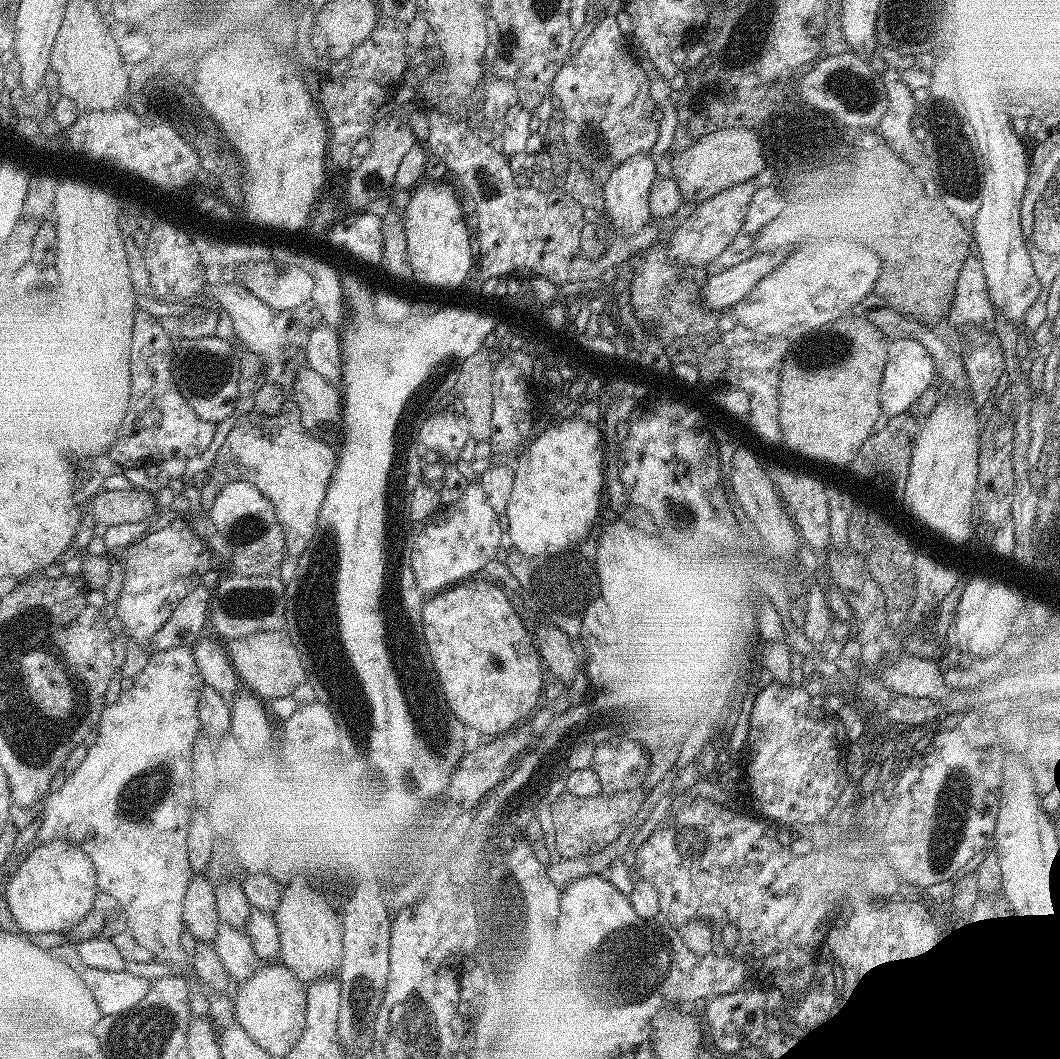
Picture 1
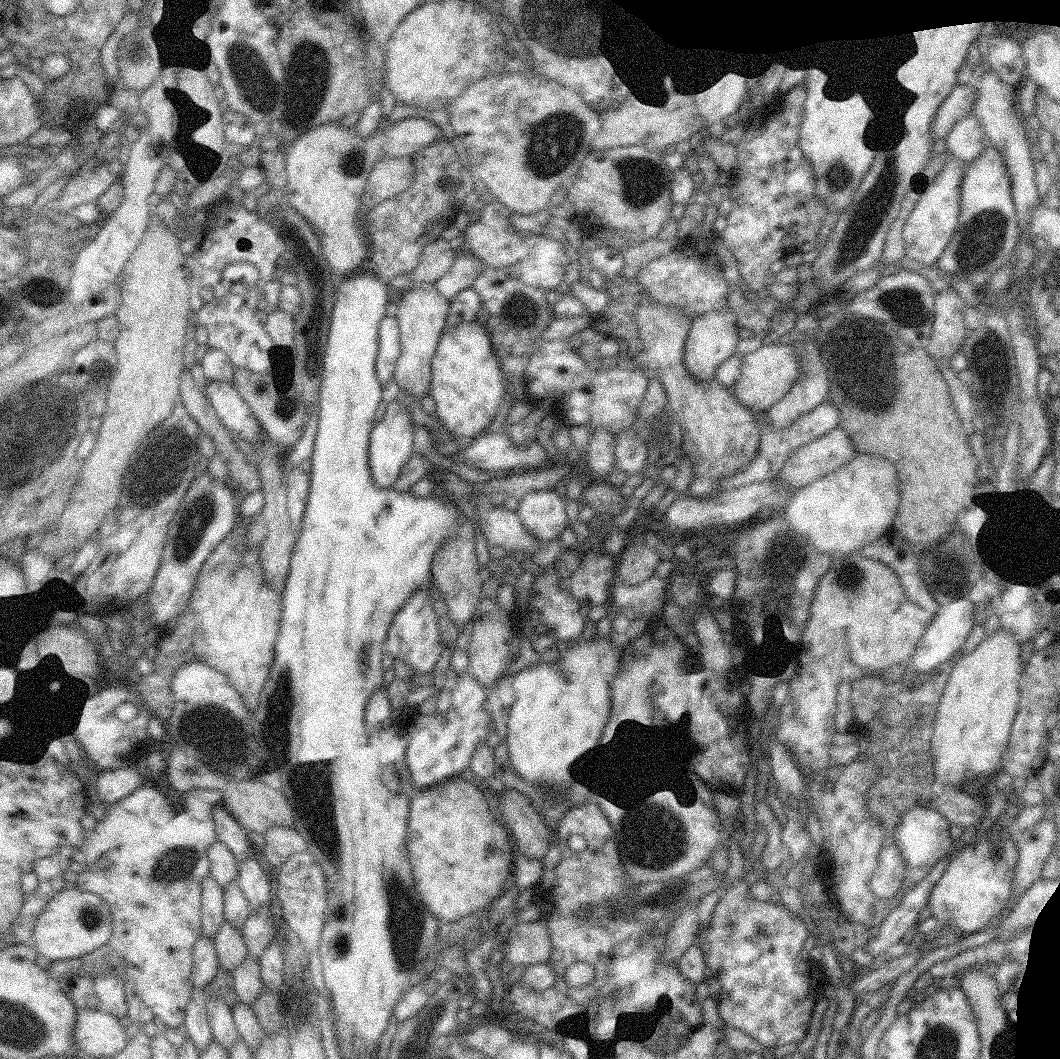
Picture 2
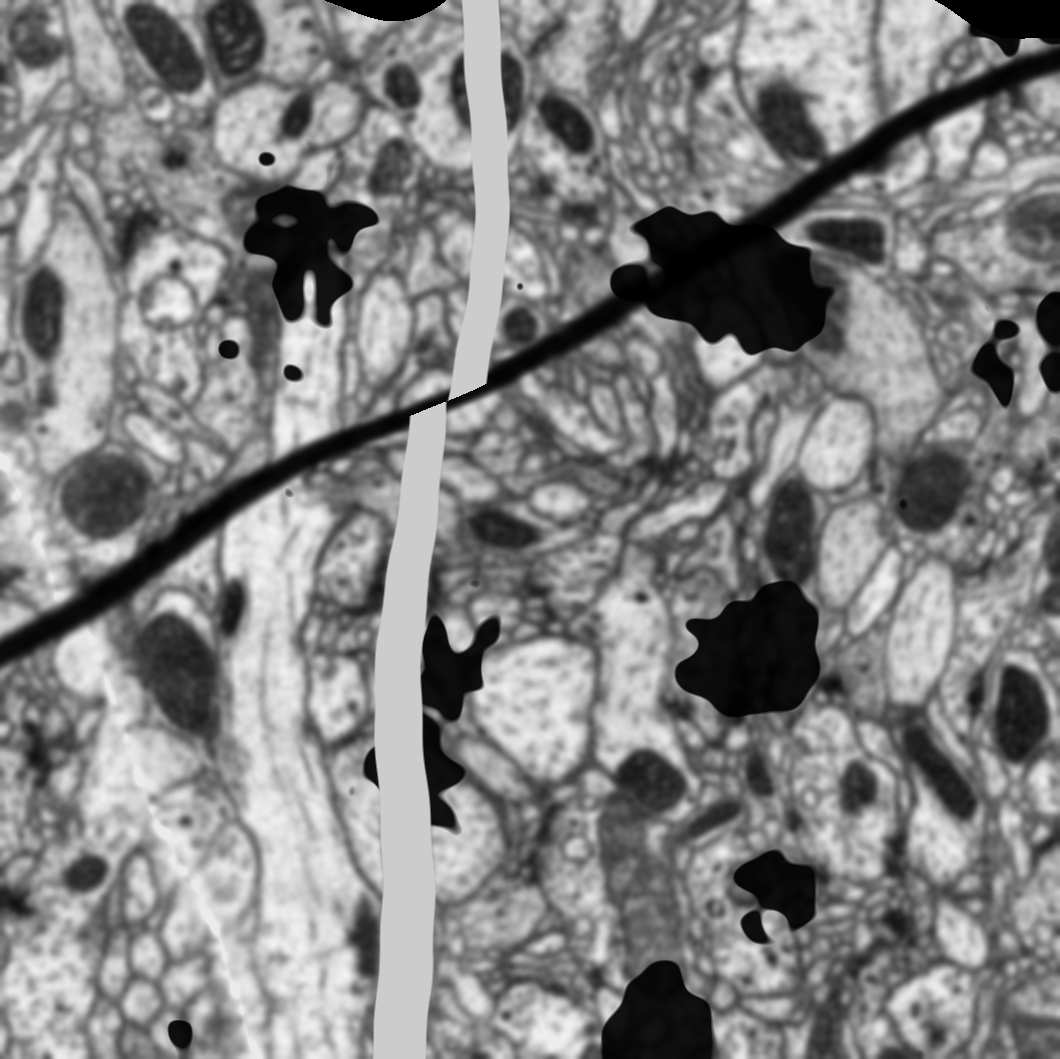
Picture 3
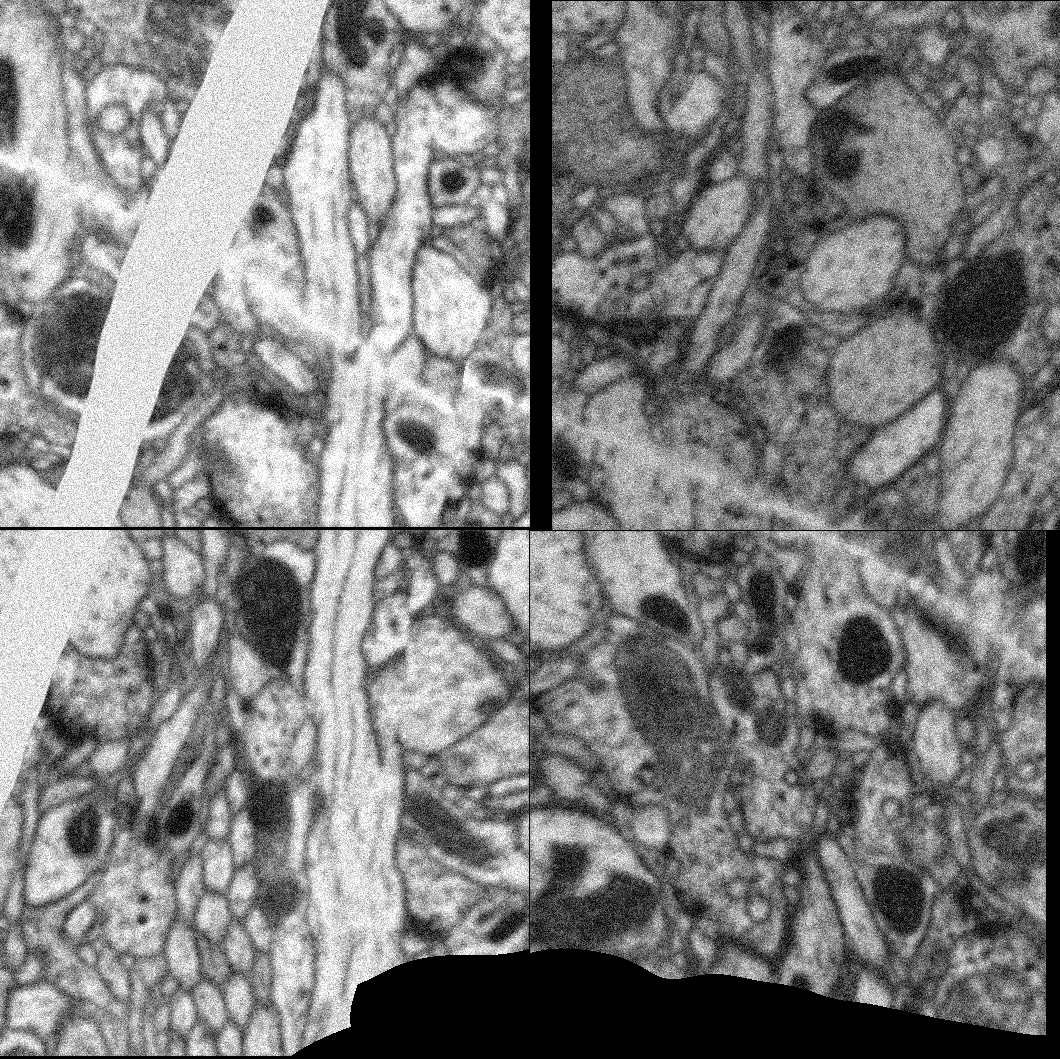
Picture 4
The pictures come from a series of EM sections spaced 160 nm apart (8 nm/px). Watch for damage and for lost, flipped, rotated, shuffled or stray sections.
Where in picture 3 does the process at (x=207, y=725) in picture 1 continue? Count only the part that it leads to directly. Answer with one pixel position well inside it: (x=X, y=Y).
(x=138, y=895)

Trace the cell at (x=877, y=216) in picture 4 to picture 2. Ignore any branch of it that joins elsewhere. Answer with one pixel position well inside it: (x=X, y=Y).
(x=857, y=502)

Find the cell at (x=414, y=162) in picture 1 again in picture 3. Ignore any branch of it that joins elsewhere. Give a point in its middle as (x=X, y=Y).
(x=427, y=272)

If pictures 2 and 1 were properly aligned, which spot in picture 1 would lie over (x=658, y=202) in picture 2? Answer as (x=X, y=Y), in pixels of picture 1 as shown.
(x=564, y=1)

